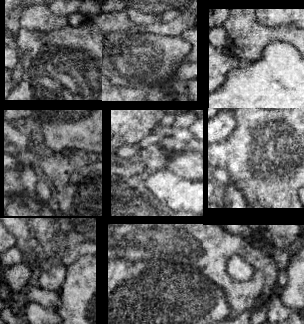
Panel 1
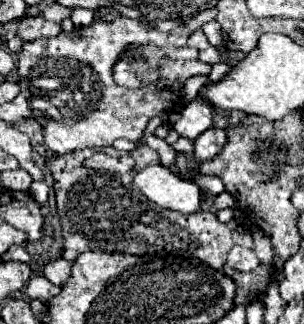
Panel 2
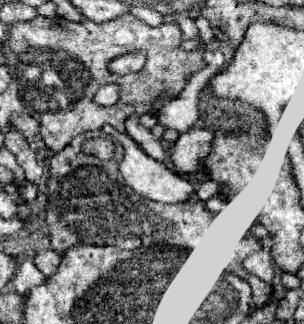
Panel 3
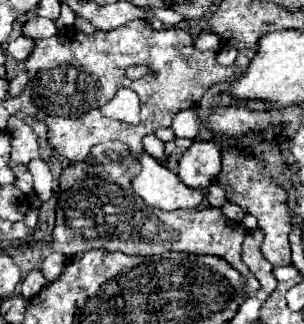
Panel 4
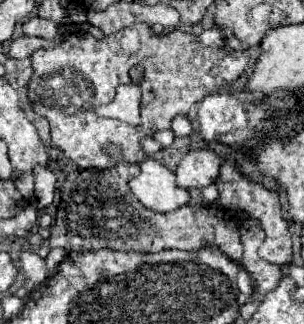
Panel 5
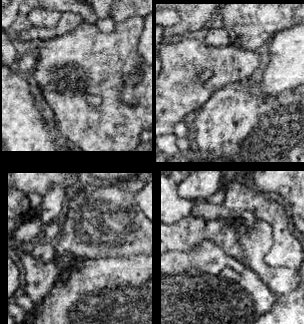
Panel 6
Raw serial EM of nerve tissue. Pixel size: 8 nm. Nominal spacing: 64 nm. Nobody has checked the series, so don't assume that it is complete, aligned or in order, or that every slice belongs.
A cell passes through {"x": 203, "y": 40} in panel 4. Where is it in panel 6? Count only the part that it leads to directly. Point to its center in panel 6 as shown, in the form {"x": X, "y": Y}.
{"x": 219, "y": 38}

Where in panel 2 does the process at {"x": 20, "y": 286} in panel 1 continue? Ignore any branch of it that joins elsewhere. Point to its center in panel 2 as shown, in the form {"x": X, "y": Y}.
{"x": 9, "y": 277}

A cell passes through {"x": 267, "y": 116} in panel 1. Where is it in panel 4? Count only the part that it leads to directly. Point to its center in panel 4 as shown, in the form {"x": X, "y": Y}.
{"x": 241, "y": 179}

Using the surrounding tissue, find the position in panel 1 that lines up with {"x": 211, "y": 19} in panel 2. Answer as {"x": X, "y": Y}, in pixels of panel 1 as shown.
{"x": 217, "y": 27}

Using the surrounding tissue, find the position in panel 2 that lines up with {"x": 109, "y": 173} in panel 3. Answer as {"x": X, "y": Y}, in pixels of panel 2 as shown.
{"x": 122, "y": 182}

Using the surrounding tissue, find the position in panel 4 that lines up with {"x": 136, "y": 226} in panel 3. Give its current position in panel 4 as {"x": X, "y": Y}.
{"x": 145, "y": 233}

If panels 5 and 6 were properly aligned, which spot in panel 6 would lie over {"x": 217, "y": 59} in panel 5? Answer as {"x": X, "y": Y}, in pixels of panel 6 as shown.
{"x": 221, "y": 62}

